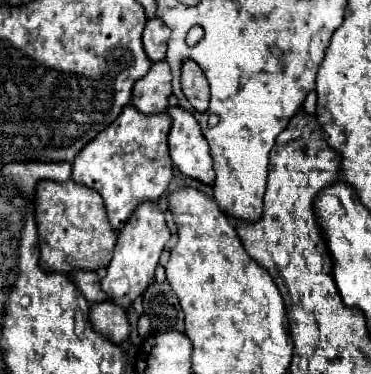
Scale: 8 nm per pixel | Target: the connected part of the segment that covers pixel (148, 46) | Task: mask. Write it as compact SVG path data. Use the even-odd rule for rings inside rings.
M159 18L147 20L147 26L143 30L143 48L151 62L165 60L167 52L167 40L169 40L169 28Z

